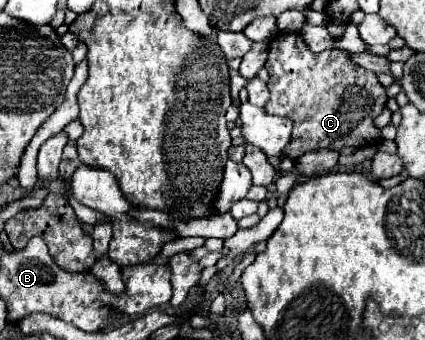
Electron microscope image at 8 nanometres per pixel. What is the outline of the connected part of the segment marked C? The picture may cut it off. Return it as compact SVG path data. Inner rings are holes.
M279 33L269 43L265 67L269 71L267 87L271 91L265 111L293 119L293 135L285 157L297 159L307 151L377 145L381 141L381 129L373 121L385 109L385 87L375 73L351 63L347 51L327 49L313 53L299 33Z

